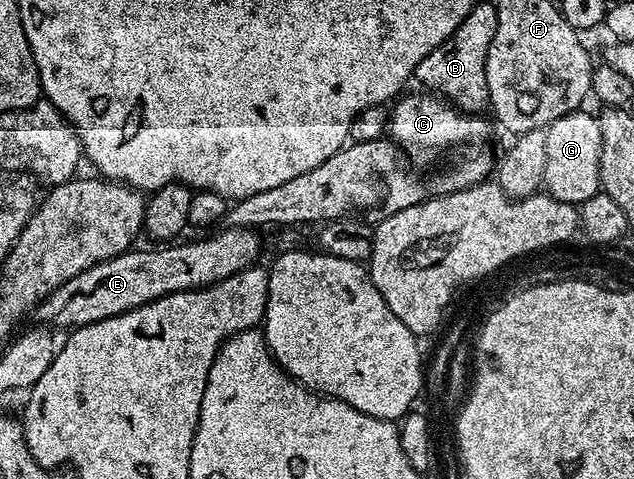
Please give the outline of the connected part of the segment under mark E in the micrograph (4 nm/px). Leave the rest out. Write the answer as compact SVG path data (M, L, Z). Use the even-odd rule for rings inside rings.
M234 226L221 228L213 233L217 232L218 234L213 234L210 238L197 238L194 242L182 241L180 244L165 244L160 248L153 248L157 250L130 248L111 260L103 260L99 264L79 272L79 276L71 276L71 280L67 280L67 284L55 288L55 292L47 295L37 306L36 321L49 328L58 328L57 326L76 328L95 324L99 320L119 316L127 310L134 310L143 304L159 300L163 296L171 296L175 292L202 290L205 286L213 286L216 282L222 282L249 269L258 261L257 257L261 254L261 244L263 248L263 238L257 235L260 233L256 229L248 226Z

